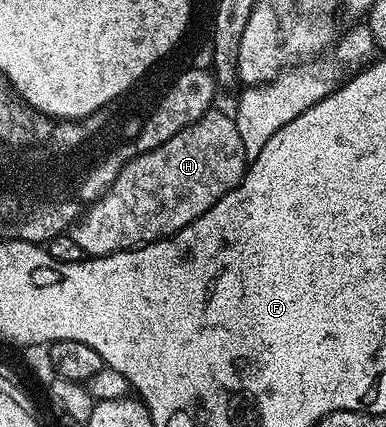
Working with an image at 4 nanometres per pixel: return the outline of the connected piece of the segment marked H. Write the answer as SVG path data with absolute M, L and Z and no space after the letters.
M209 111L202 119L198 119L190 127L178 131L166 143L149 153L140 153L136 157L123 162L124 169L116 176L110 188L92 201L89 209L83 210L82 216L70 230L71 244L82 247L89 257L105 257L111 253L121 253L127 249L136 249L147 245L150 241L160 241L163 237L172 237L182 227L194 223L222 195L226 195L244 178L244 170L250 160L244 154L242 138L238 135L238 127L231 116L224 113Z

